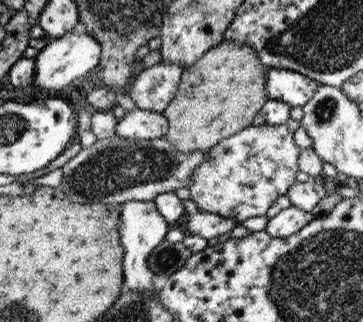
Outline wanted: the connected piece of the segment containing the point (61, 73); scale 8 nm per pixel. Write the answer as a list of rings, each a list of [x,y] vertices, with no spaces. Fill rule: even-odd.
[[[76,29],[67,34],[49,41],[45,48],[39,50],[35,56],[35,76],[31,86],[49,90],[49,92],[61,91],[73,81],[88,76],[93,68],[97,68],[101,60],[101,47],[97,39],[82,29]]]

